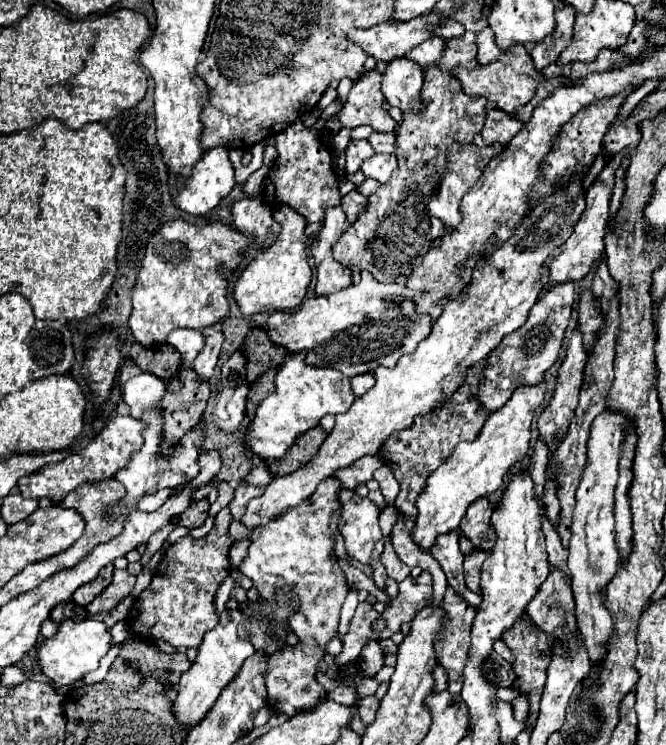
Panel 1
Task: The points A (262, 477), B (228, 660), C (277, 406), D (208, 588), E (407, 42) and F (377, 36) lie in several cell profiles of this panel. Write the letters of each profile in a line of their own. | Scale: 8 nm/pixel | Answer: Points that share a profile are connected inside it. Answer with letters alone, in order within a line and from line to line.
A
B
C
D
E F

